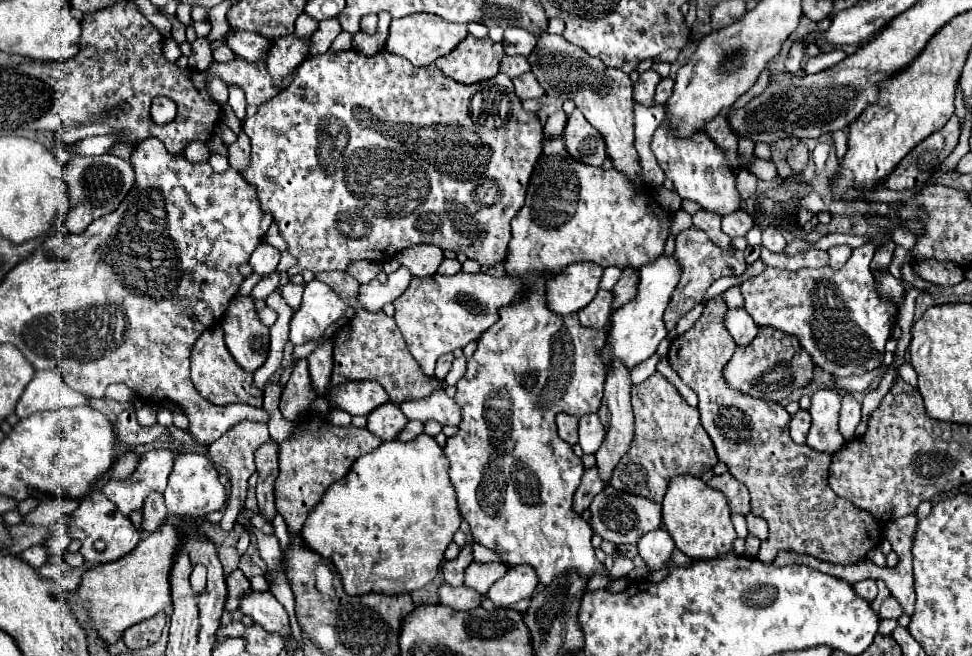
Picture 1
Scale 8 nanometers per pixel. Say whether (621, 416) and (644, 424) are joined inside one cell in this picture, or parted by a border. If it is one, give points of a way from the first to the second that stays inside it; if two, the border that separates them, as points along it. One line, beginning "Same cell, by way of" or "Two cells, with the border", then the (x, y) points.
Two cells, with the border (610, 484), (613, 471), (619, 464), (621, 457), (627, 454), (633, 442), (634, 415), (630, 396), (632, 384)

